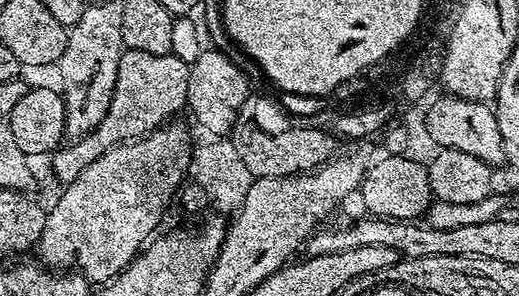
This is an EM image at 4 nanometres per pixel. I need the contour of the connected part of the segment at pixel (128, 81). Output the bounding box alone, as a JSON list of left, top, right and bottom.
[50,48,190,186]

